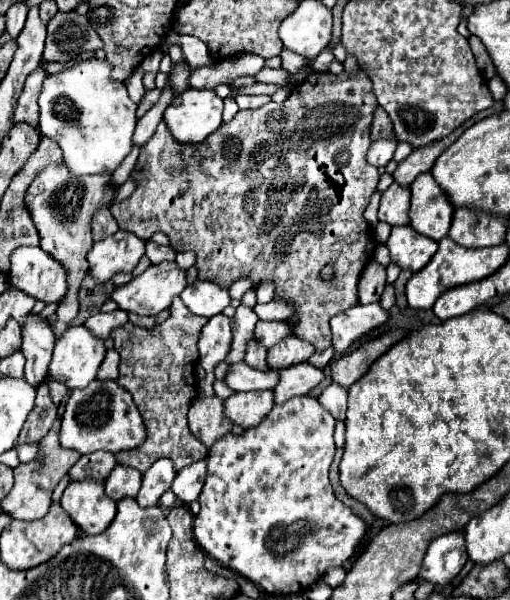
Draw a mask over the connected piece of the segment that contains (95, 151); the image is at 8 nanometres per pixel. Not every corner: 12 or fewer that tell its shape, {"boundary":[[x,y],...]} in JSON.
{"boundary":[[89,59],[43,81],[39,131],[73,175],[113,173],[137,105]]}

